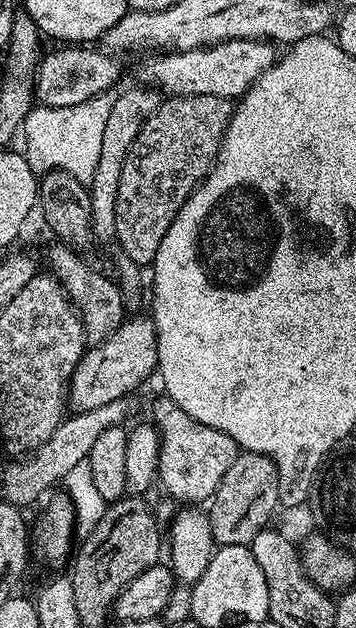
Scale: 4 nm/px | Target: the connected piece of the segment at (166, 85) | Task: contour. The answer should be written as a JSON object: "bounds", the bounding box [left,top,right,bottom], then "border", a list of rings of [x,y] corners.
{"bounds":[140,39,279,100],"border":[[[228,39],[225,43],[214,43],[194,51],[174,51],[163,53],[159,59],[153,59],[141,71],[140,81],[146,88],[156,88],[166,96],[171,95],[210,95],[236,100],[245,94],[267,69],[271,69],[279,58],[279,51],[272,42],[263,39]]]}

